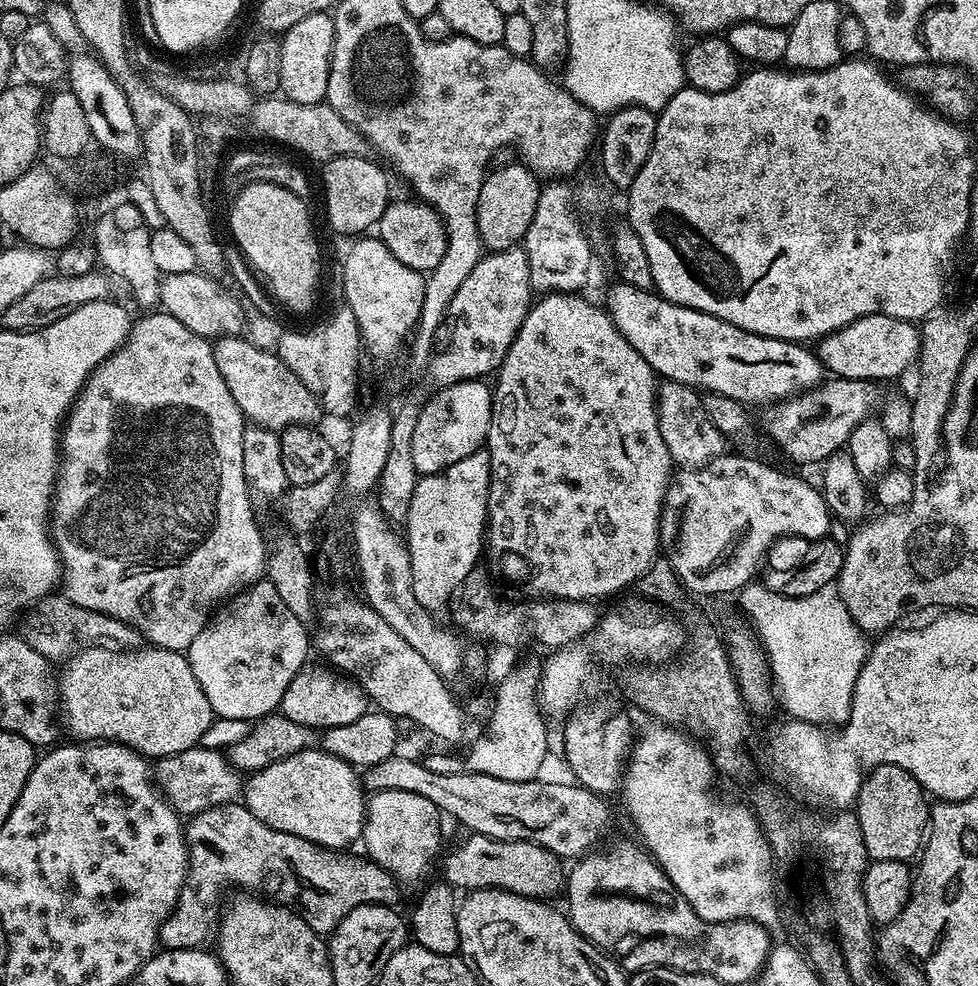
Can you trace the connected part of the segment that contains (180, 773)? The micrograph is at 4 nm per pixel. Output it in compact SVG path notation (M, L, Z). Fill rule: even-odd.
M199 746L159 757L154 764L154 778L168 803L184 818L197 816L202 810L214 806L233 803L242 792L242 772L227 755L223 751Z

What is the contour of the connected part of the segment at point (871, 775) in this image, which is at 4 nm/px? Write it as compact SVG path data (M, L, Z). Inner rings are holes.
M879 764L867 773L855 798L854 811L872 860L912 862L917 859L930 824L930 804L920 783L902 770L902 766Z

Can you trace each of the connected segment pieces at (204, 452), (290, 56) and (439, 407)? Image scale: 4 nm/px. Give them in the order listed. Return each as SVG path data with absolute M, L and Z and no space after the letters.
M144 314L141 320L137 319L124 345L92 371L66 418L62 432L62 475L54 496L52 536L62 561L62 592L70 602L126 622L149 645L187 653L190 642L194 642L208 624L209 616L265 575L266 547L264 536L252 517L253 497L242 474L242 434L246 421L238 402L234 402L234 394L230 394L222 374L218 374L212 344L205 337L194 334L194 330L186 330L186 326L173 316L150 315L154 314Z
M328 12L312 13L290 26L280 41L282 70L279 91L287 99L303 104L321 103L328 95L328 79L334 46L334 22Z
M483 379L463 380L457 384L450 384L447 388L433 391L433 396L422 404L420 417L412 435L414 466L417 473L433 476L435 472L443 472L444 469L454 466L454 462L462 462L462 458L474 454L474 450L485 447L492 413L492 388L484 384L487 383Z

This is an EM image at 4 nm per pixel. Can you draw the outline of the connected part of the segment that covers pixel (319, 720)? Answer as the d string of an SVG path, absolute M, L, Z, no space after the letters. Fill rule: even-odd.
M306 662L291 680L280 702L280 712L292 722L306 725L317 730L327 730L334 726L356 722L368 711L370 702L356 680L345 676L331 665Z

